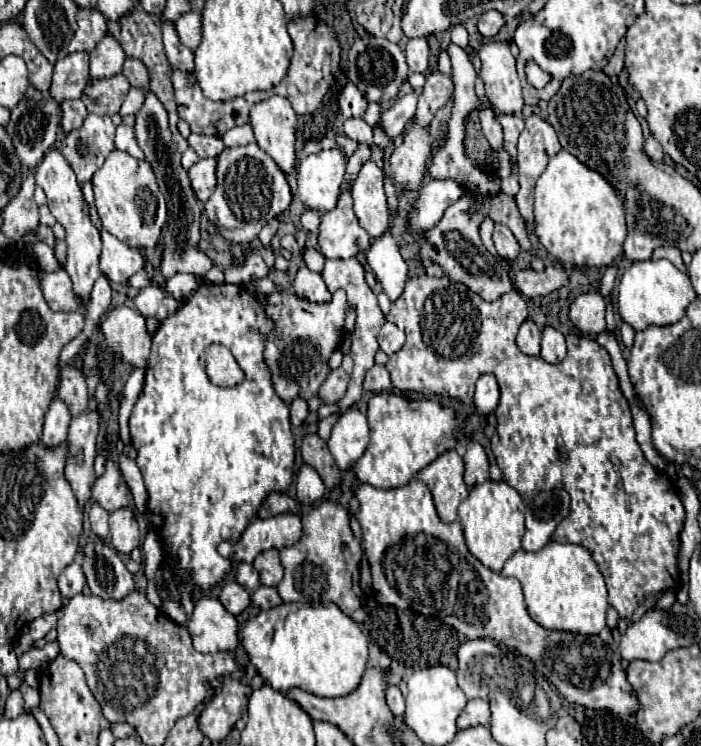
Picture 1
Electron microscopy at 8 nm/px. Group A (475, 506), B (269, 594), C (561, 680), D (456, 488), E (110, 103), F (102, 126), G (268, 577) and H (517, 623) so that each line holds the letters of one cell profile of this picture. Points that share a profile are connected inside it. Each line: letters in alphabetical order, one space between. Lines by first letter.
A
B
C H
D
E
F
G

